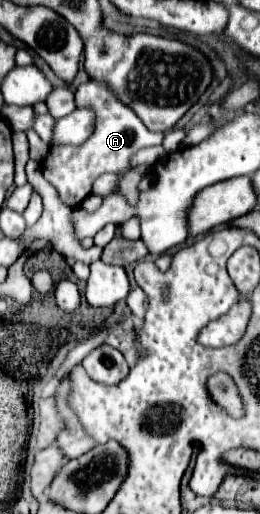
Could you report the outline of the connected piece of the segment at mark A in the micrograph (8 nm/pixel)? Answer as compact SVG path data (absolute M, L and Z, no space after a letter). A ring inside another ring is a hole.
M88 80L78 86L76 90L76 104L90 106L98 114L98 126L94 134L78 144L78 146L52 146L46 160L42 162L42 174L44 178L58 190L62 202L66 202L70 208L76 208L90 192L94 180L104 172L124 172L128 168L130 158L148 146L162 144L164 132L152 132L144 126L144 122L138 118L138 114L124 104L114 90L102 82L102 80Z

